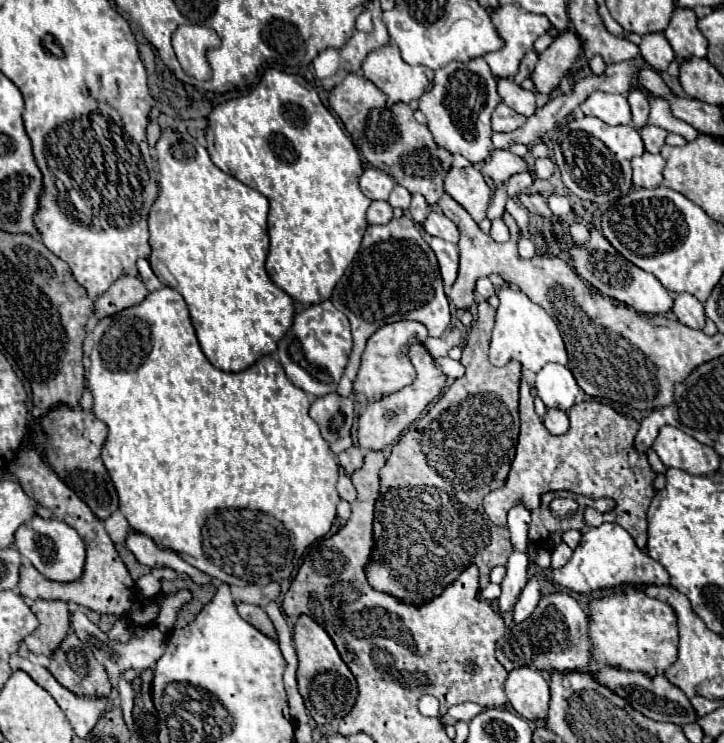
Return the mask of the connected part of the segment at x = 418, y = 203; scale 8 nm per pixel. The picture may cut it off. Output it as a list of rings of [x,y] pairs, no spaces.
[[[413,194],[411,206],[409,206],[409,216],[411,216],[411,220],[413,220],[415,224],[423,224],[425,218],[427,218],[427,214],[429,214],[429,210],[431,210],[431,206],[425,202],[425,198],[423,198],[421,194]]]

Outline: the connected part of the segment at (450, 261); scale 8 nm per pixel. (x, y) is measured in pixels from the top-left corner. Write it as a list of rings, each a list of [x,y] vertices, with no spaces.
[[[429,238],[429,246],[435,252],[437,260],[439,260],[439,268],[441,268],[441,276],[443,276],[443,284],[445,284],[445,292],[449,292],[449,288],[453,286],[453,280],[457,278],[457,268],[459,268],[459,250],[455,244],[441,240],[441,238]]]

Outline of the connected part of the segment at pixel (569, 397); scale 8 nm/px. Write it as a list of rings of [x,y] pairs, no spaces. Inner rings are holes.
[[[545,364],[537,372],[535,390],[547,408],[557,408],[563,412],[575,404],[575,398],[581,392],[571,370],[561,364]]]

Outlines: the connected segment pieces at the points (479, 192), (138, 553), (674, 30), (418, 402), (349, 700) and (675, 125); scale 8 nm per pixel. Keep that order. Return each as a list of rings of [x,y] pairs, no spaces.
[[[451,168],[444,178],[444,191],[461,204],[475,222],[485,218],[491,202],[491,188],[477,168]]]
[[[133,532],[131,536],[127,536],[127,548],[133,552],[133,556],[137,558],[139,564],[149,566],[149,568],[171,568],[177,574],[187,574],[195,584],[213,584],[213,578],[197,568],[193,568],[191,564],[187,564],[185,560],[181,560],[173,550],[161,550],[155,546],[155,542],[139,532]]]
[[[677,8],[669,22],[669,28],[663,34],[679,58],[689,60],[693,56],[707,56],[707,40],[697,28],[697,16],[693,10]]]
[[[415,344],[409,350],[409,358],[417,370],[417,380],[411,386],[405,386],[403,390],[381,398],[379,402],[367,404],[359,416],[359,426],[357,426],[357,440],[359,446],[363,450],[385,450],[389,446],[393,446],[393,442],[397,442],[397,438],[401,436],[401,432],[411,426],[423,412],[425,408],[439,398],[441,390],[445,388],[445,374],[437,368],[435,360],[431,358],[431,354],[421,346]]]
[[[305,614],[299,616],[293,626],[293,642],[295,642],[297,660],[299,660],[297,688],[299,688],[299,694],[303,696],[309,716],[319,726],[335,724],[335,720],[343,718],[357,700],[357,682],[351,674],[351,670],[341,660],[329,634],[313,618],[309,618]]]
[[[653,98],[653,100],[651,100],[649,124],[659,126],[659,128],[663,128],[663,130],[667,130],[667,132],[681,134],[685,140],[695,140],[697,134],[699,134],[691,124],[687,124],[687,122],[675,118],[675,116],[671,114],[669,102],[667,102],[665,98]]]

